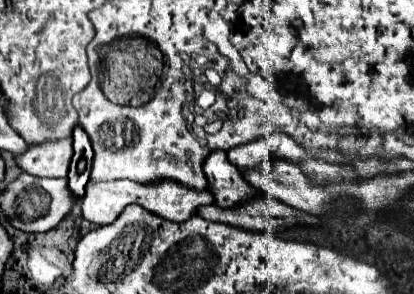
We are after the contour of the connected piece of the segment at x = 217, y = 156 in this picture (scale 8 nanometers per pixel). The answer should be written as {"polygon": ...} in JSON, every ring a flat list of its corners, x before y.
{"polygon":[[214,150,206,156,206,162,202,164,202,170,206,174,206,180,210,182,208,190,214,194,214,204,222,208,232,208,238,202,244,202,246,198,258,194,240,174,234,164,228,162,226,152]]}

